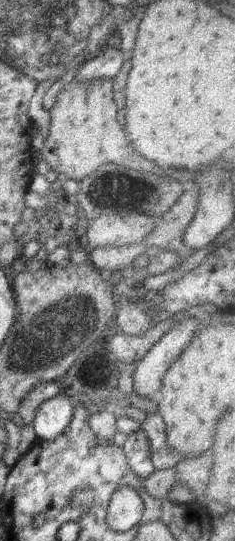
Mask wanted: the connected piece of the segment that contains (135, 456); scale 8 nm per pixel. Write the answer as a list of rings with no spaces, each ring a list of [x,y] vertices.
[[[139,430],[128,434],[128,439],[123,444],[130,469],[142,479],[154,473],[155,467],[151,460],[150,444],[144,431]]]

